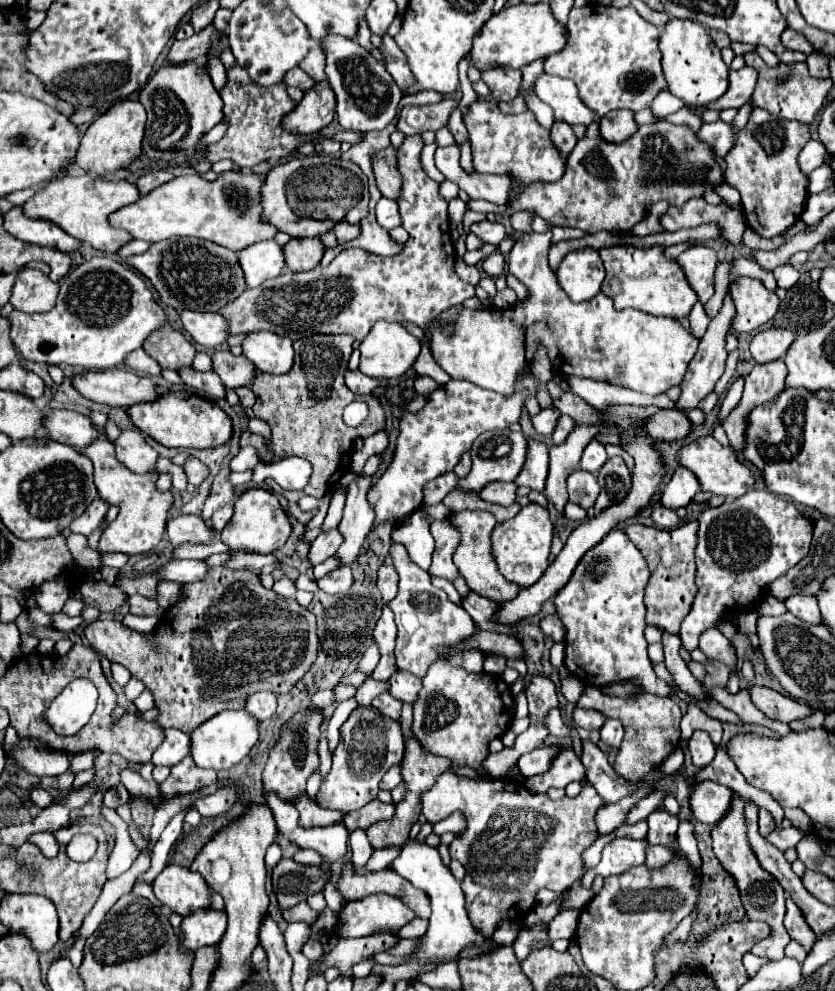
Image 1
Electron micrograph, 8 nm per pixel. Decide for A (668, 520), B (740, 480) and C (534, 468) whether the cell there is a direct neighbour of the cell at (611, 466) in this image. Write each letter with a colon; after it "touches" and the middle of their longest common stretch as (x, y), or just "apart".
A: apart
B: apart
C: apart

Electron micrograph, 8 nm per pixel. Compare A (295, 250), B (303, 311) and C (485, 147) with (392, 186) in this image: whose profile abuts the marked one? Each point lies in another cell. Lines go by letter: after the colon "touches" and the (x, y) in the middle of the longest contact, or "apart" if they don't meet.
A: apart
B: touches (400, 174)
C: apart

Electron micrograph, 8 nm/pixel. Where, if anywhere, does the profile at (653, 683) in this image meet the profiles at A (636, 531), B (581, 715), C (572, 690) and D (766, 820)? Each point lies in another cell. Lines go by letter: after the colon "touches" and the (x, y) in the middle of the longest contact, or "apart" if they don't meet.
A: touches (648, 573)
B: apart
C: touches (578, 678)
D: apart

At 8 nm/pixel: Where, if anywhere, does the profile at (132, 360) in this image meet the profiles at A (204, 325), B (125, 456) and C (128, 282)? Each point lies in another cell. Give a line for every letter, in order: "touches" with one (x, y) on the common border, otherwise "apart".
A: apart
B: apart
C: touches (128, 354)

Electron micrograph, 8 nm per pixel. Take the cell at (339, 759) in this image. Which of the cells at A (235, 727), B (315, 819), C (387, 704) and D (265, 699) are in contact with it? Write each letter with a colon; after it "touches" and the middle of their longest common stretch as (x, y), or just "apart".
A: apart
B: touches (331, 808)
C: touches (383, 714)
D: apart

